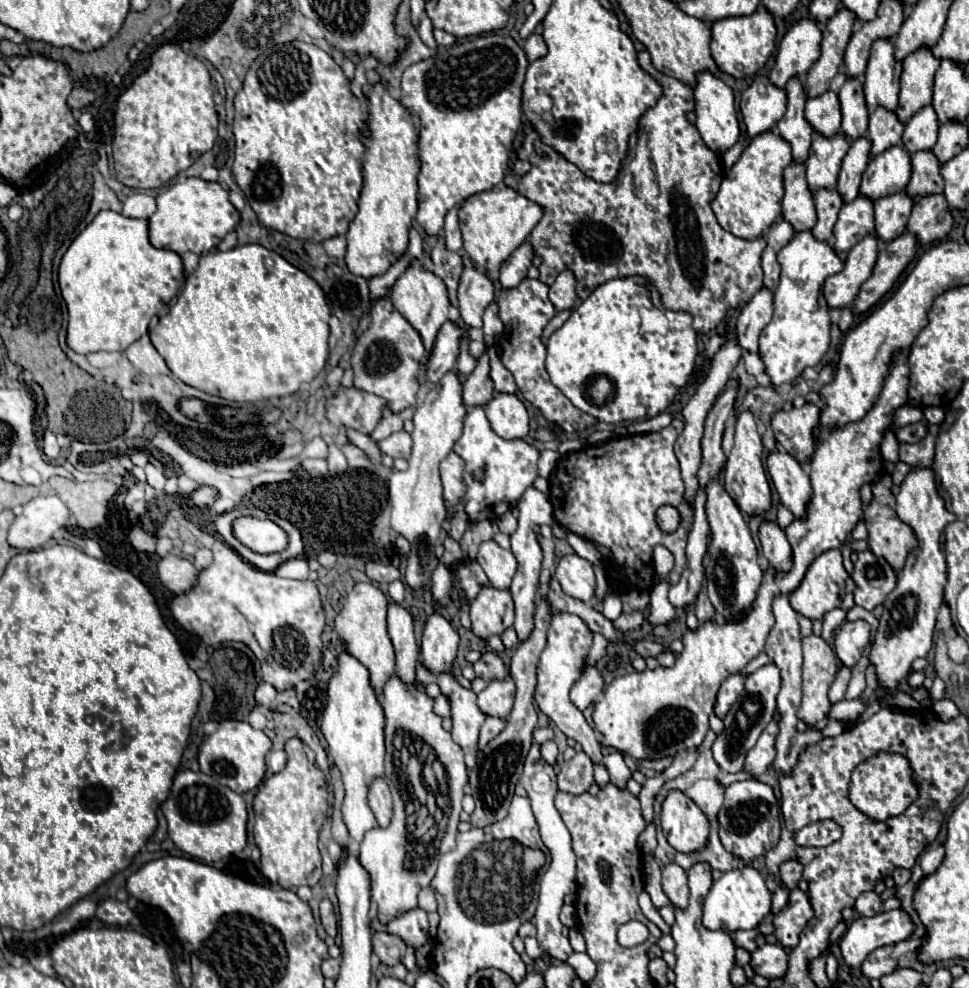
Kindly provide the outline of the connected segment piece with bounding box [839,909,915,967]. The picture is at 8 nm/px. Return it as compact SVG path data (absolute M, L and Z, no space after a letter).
M893 909L893 911L885 911L885 913L879 913L875 917L859 917L851 923L851 927L847 929L847 933L843 935L843 945L839 943L839 947L843 949L843 959L847 965L851 967L859 967L865 957L877 949L877 947L883 947L883 945L895 945L899 941L905 941L913 935L915 931L915 923L911 921L909 913L905 909Z

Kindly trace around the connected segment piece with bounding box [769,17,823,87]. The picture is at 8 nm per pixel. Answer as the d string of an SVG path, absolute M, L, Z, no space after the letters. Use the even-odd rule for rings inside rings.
M813 17L797 21L779 43L769 79L775 85L785 87L791 77L807 73L821 55L821 39L821 29Z

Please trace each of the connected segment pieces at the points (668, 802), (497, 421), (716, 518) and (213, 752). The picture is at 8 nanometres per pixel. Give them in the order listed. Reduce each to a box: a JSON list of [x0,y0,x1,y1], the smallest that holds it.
[[661,789,709,853],[485,395,529,439],[703,477,763,619],[199,719,271,793]]

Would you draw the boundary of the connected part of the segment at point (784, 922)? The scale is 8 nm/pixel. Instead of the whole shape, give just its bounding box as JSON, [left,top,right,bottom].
[771,889,813,947]

